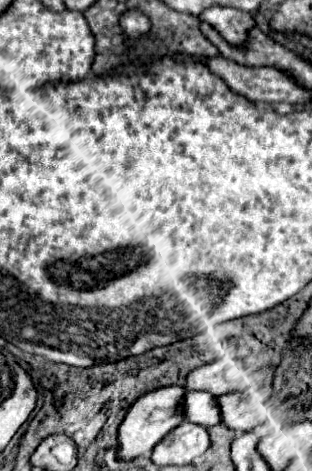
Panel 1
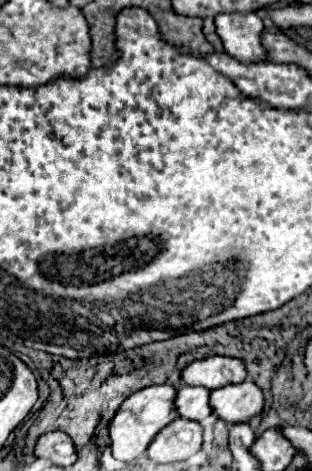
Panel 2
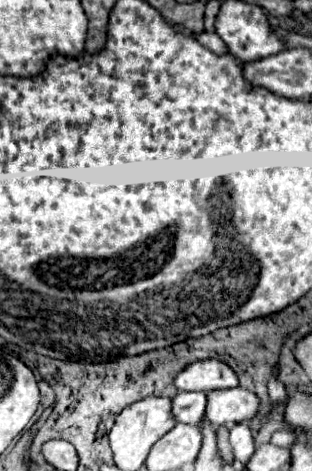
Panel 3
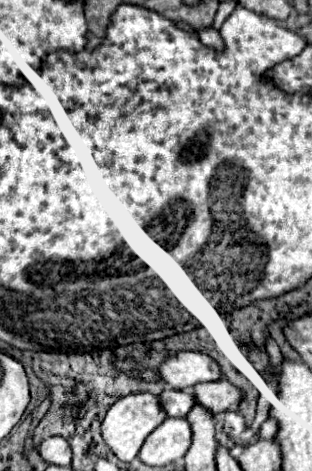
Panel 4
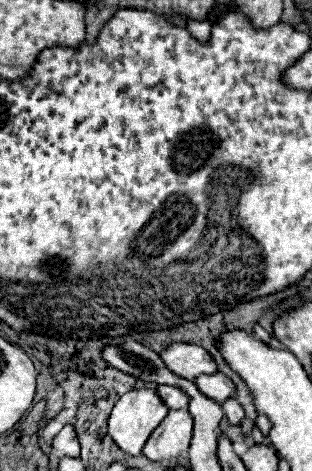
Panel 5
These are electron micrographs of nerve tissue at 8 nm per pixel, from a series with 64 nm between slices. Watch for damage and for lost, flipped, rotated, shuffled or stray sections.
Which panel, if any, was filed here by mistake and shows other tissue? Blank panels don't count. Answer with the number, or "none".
none

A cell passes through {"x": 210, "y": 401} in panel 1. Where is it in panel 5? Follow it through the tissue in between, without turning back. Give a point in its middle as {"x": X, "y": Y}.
{"x": 175, "y": 400}

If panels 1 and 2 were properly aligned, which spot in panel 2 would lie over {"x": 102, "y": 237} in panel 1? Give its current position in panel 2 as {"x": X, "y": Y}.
{"x": 100, "y": 234}

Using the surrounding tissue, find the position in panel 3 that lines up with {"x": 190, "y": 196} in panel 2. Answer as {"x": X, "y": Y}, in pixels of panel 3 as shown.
{"x": 191, "y": 204}

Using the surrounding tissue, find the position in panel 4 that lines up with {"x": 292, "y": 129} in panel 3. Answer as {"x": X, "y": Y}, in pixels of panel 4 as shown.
{"x": 299, "y": 131}

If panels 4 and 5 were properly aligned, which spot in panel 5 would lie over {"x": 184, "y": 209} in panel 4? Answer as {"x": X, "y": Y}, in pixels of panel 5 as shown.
{"x": 179, "y": 213}

